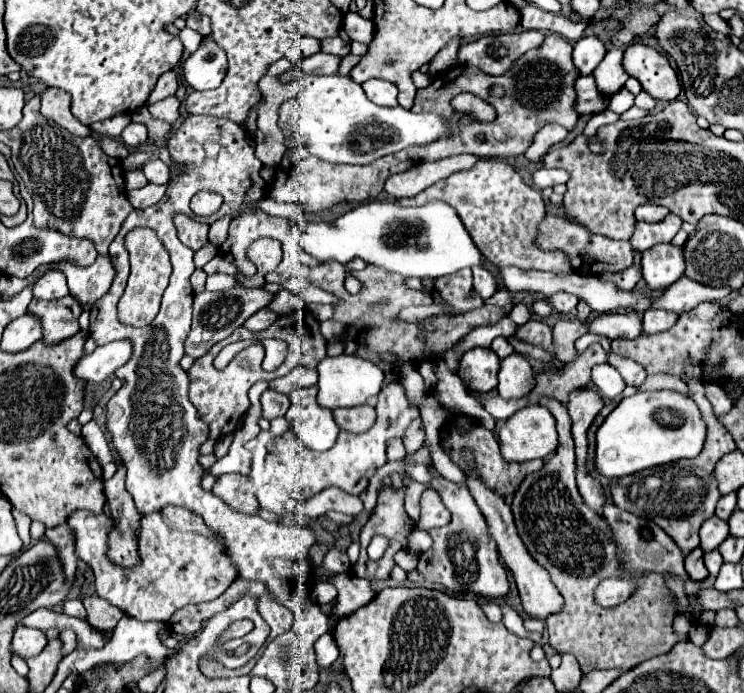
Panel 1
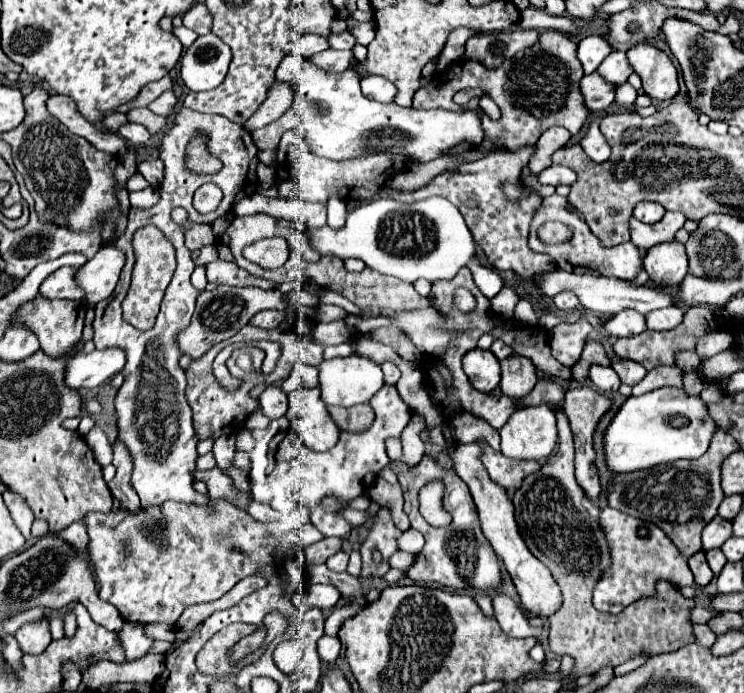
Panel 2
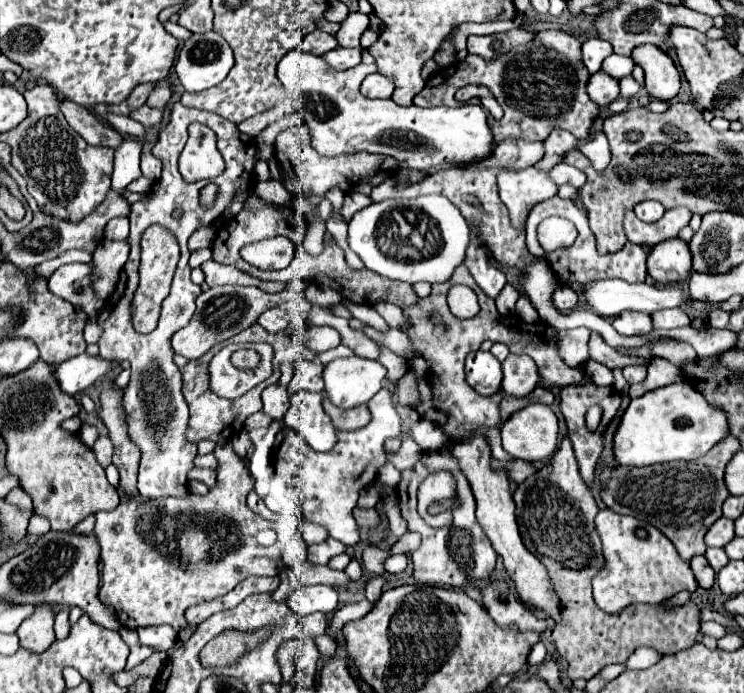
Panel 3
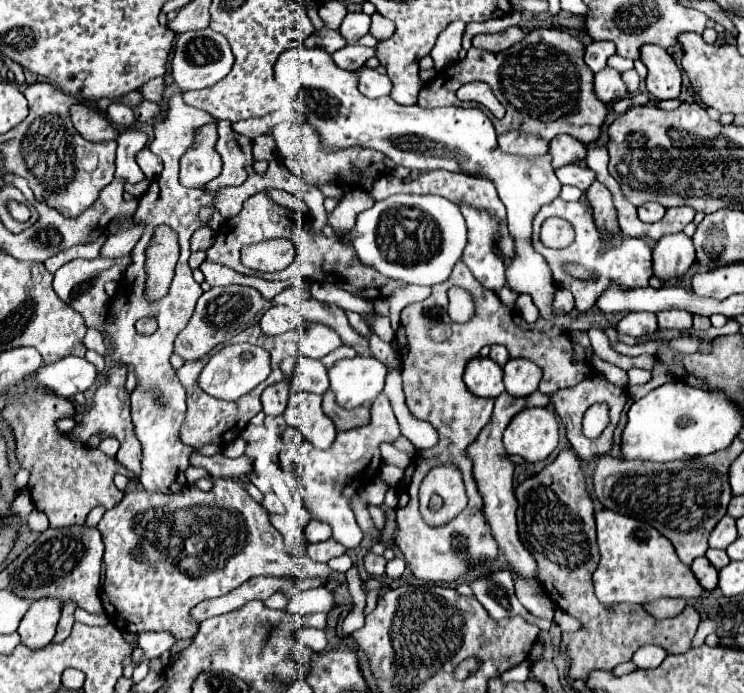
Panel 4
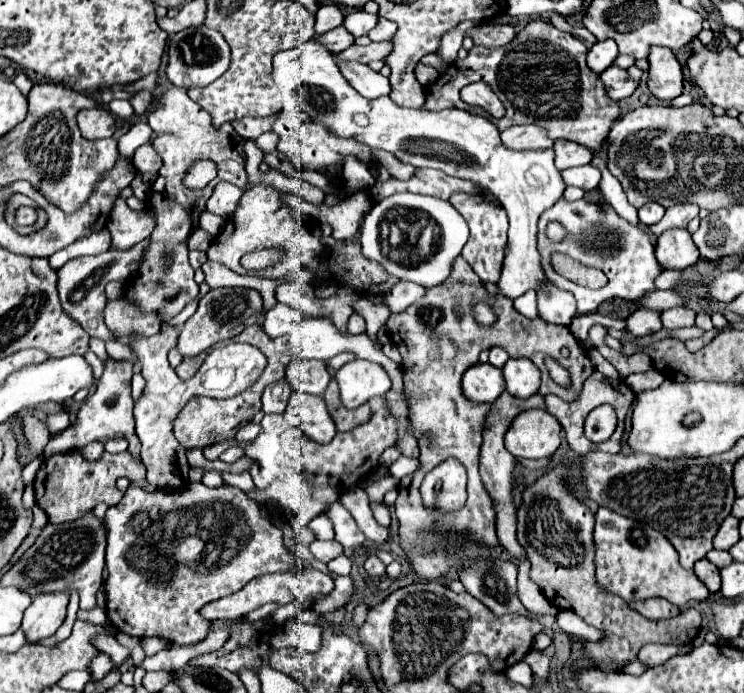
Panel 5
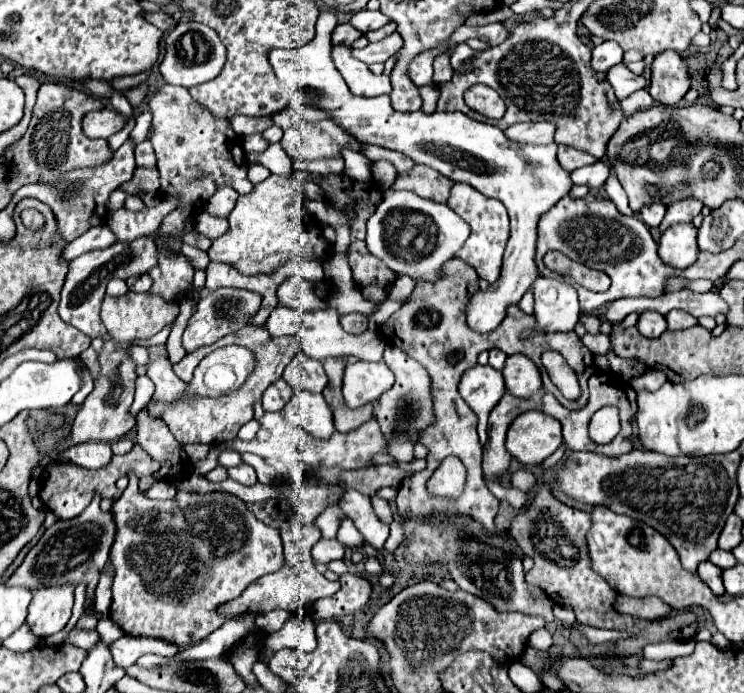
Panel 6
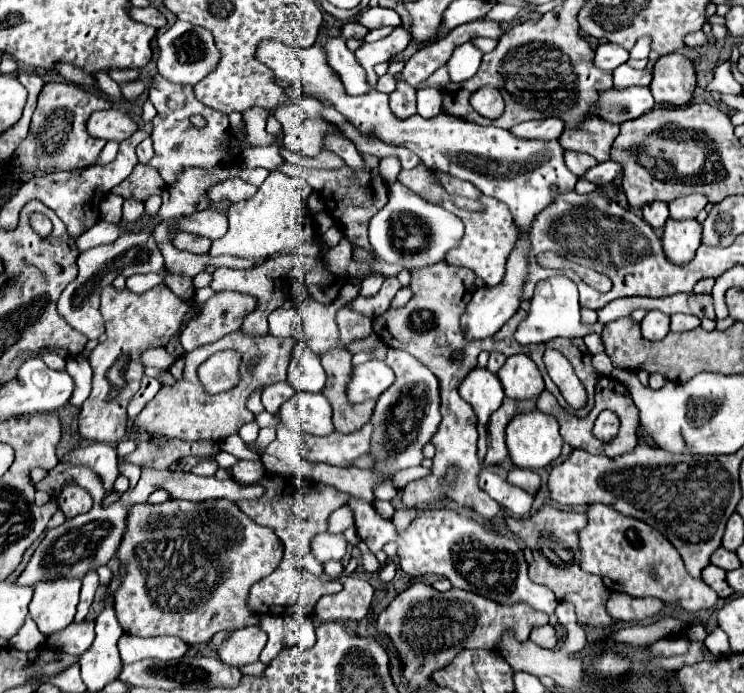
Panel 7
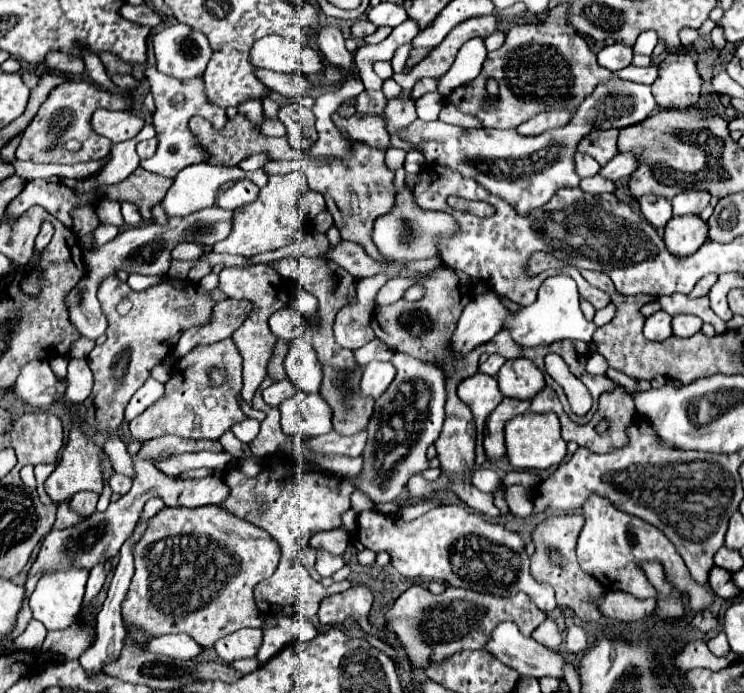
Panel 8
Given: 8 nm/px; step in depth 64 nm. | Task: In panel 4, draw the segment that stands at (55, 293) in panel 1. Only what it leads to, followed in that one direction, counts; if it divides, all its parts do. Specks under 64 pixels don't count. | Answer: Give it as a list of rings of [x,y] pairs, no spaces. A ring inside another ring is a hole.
[[[126,256],[124,260],[104,260],[104,258],[72,260],[56,270],[54,282],[52,282],[54,292],[60,296],[62,302],[66,302],[68,306],[72,306],[76,312],[82,314],[86,326],[94,326],[98,330],[104,330],[104,318],[106,318],[106,308],[108,308],[104,284],[110,280],[118,280],[124,274],[128,260],[130,260],[130,256]]]

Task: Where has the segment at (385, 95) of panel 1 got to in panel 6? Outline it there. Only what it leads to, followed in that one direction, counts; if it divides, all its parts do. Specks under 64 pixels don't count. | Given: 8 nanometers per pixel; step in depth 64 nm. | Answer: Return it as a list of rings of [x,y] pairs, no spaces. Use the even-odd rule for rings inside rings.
[[[332,48],[332,60],[338,68],[338,72],[342,74],[342,78],[346,80],[348,88],[358,94],[358,96],[380,96],[380,94],[390,94],[392,86],[390,86],[390,78],[384,74],[374,74],[370,72],[370,68],[352,58],[350,48]]]

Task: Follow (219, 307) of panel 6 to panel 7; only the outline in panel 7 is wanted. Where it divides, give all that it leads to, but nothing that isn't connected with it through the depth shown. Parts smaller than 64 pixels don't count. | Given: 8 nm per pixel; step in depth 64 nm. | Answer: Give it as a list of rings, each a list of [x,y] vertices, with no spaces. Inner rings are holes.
[[[216,292],[210,300],[200,306],[200,316],[192,318],[180,336],[186,352],[202,344],[210,344],[226,336],[228,332],[240,330],[244,318],[256,308],[256,298],[242,292]]]

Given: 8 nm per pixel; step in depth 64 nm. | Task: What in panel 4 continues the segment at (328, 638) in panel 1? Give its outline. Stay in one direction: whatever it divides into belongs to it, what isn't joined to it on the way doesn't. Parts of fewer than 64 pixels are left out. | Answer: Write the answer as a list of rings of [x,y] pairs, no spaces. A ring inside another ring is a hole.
[[[302,626],[302,628],[296,632],[296,640],[298,640],[302,646],[312,648],[314,652],[324,652],[324,650],[328,650],[328,638],[326,638],[324,630],[314,630],[314,628]]]

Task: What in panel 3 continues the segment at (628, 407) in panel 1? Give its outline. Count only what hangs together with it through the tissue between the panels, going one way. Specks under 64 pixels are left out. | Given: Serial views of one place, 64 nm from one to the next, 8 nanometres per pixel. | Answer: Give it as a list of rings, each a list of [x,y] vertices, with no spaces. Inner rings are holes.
[[[680,382],[680,384],[670,384],[652,392],[646,392],[640,398],[634,398],[628,408],[622,414],[622,420],[616,428],[614,434],[614,458],[618,466],[650,466],[650,464],[660,464],[660,462],[674,462],[674,460],[696,460],[700,456],[704,456],[716,442],[720,442],[724,436],[728,434],[728,424],[726,424],[726,416],[722,410],[712,408],[706,398],[690,388],[688,384]]]

